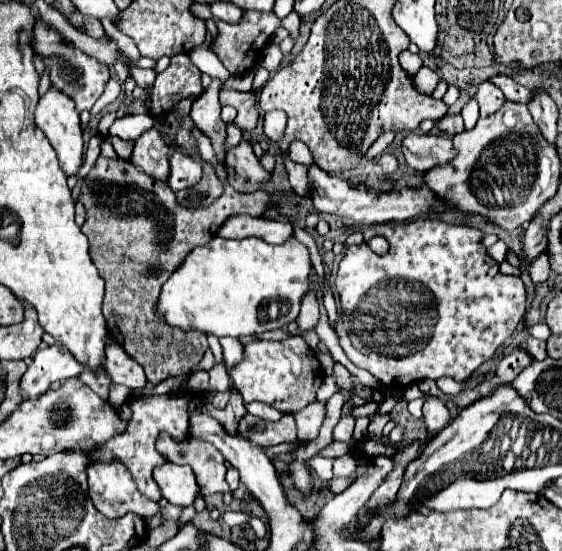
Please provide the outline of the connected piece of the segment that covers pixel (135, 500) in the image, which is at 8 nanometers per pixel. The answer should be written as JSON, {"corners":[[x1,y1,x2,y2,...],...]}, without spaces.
{"corners":[[91,462,87,468,87,481,91,500,100,509,100,513,104,513,108,519,116,519,116,517,122,517,126,513,136,513,144,519,150,519,160,509,158,503,154,503,148,497,142,497,142,493,138,493,138,487,136,487,134,479,130,477,130,471,119,462,108,464]]}

